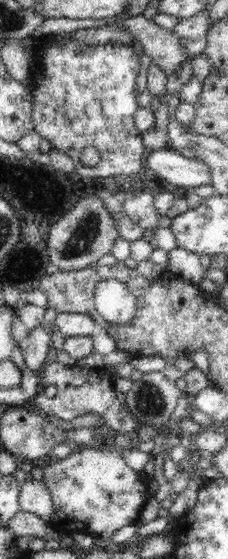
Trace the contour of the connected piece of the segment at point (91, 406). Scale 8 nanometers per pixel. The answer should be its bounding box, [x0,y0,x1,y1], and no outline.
[34,361,138,435]

